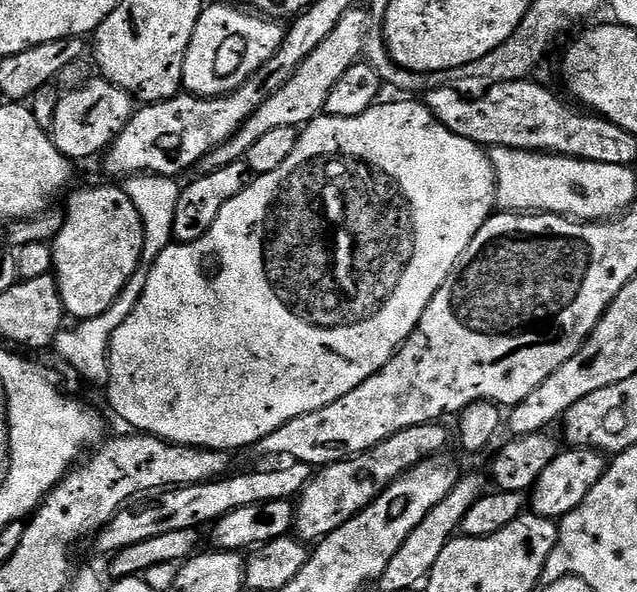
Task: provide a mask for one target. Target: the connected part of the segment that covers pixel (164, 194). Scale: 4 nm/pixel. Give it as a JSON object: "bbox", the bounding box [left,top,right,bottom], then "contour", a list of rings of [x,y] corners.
{"bbox":[55,173,182,386],"contour":[[[139,173],[130,176],[124,182],[125,194],[131,199],[131,203],[135,203],[135,211],[139,211],[143,223],[145,242],[141,252],[141,263],[137,266],[135,275],[131,275],[131,279],[125,290],[119,295],[119,299],[115,299],[115,303],[111,303],[111,307],[107,307],[107,311],[103,311],[103,315],[95,315],[86,321],[77,321],[74,329],[62,328],[57,335],[55,350],[57,349],[58,355],[83,380],[90,381],[93,385],[108,386],[111,339],[115,335],[115,331],[119,331],[123,319],[127,319],[127,315],[131,315],[131,311],[135,311],[135,303],[139,303],[139,295],[143,295],[143,287],[147,287],[147,275],[151,271],[155,259],[159,259],[161,252],[173,241],[175,207],[179,207],[179,195],[182,191],[182,186],[177,184],[178,182],[174,178],[156,177],[154,173]]]}

